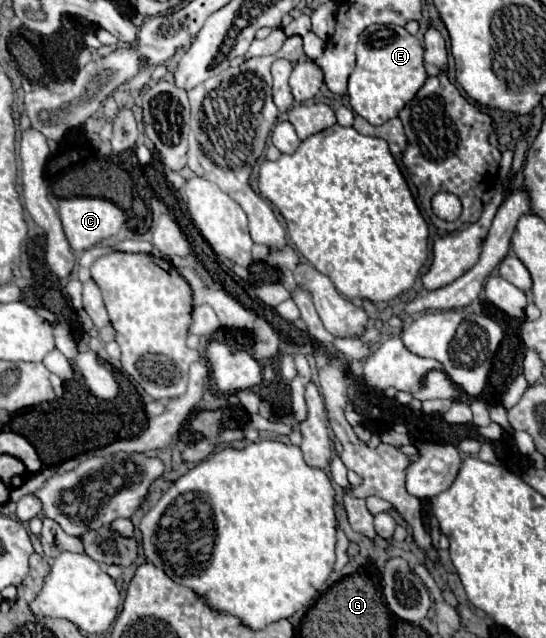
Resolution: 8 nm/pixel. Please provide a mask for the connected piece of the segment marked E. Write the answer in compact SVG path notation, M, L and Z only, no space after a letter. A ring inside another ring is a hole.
M372 24L368 26L356 48L356 68L348 78L350 104L356 114L366 118L372 126L382 126L386 120L398 116L398 112L416 96L426 82L424 46L396 24Z

